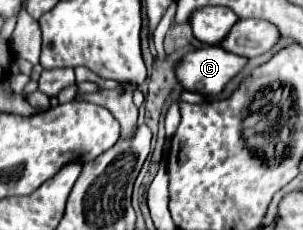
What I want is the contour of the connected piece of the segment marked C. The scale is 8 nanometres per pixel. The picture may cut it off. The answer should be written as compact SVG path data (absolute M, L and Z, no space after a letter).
M221 46L197 48L181 60L177 78L185 90L201 96L217 96L225 84L247 66L247 62L247 58L227 52Z

